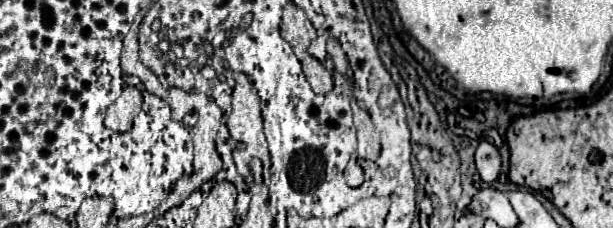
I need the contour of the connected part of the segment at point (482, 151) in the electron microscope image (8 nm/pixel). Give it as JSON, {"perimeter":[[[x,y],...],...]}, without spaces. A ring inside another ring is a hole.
{"perimeter":[[[482,139],[476,149],[476,169],[482,181],[496,181],[502,169],[502,157],[499,149]]]}

